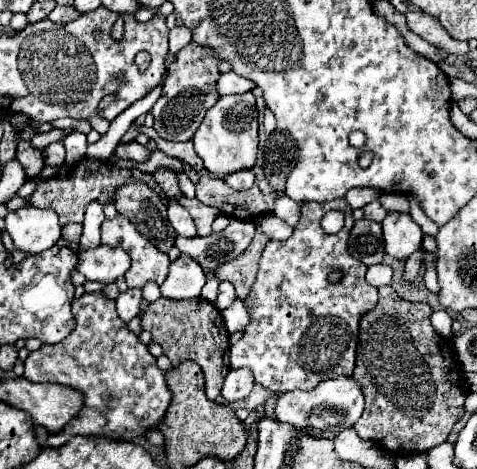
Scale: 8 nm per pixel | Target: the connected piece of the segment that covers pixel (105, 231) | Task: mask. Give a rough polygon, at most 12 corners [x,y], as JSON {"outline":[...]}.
{"outline":[[121,214],[101,226],[103,244],[131,254],[129,288],[163,284],[169,258]]}

